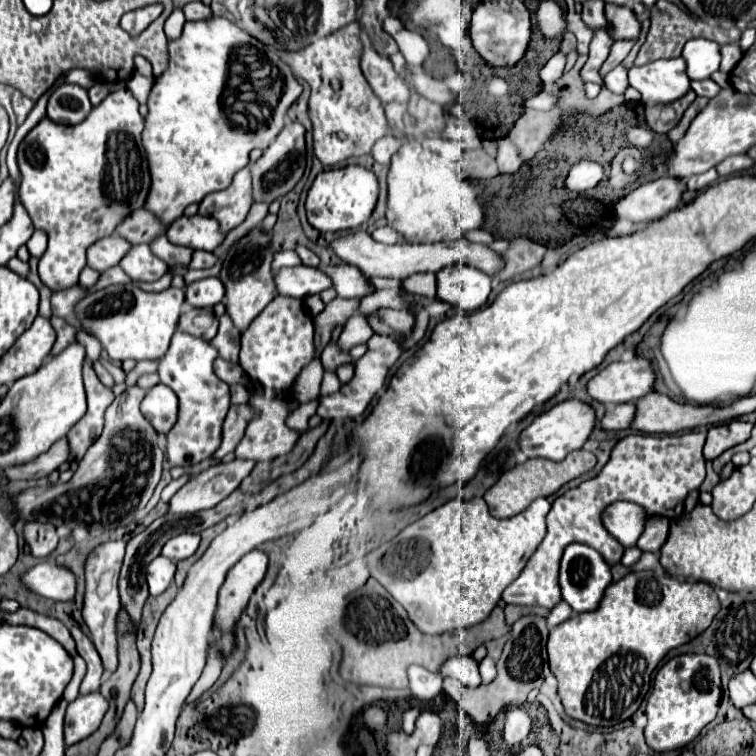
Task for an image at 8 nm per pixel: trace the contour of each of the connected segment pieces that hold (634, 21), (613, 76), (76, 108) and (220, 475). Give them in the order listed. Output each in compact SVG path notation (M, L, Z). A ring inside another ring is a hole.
M606 3L606 17L608 31L614 39L638 39L642 25L628 5Z
M618 65L616 69L612 69L610 73L604 75L604 85L612 91L612 93L624 93L624 89L628 87L628 77L626 77L626 69L622 65Z
M80 85L58 87L48 101L48 119L64 125L82 123L92 111L86 89Z
M214 463L210 469L192 477L168 503L170 515L192 515L216 507L252 471L254 463Z

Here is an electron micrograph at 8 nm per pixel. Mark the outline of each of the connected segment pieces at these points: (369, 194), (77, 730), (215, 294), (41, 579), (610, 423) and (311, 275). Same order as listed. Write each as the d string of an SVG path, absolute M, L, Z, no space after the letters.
M350 165L344 169L324 171L314 179L314 183L308 191L308 199L306 199L308 223L322 233L358 229L364 223L368 223L368 219L372 217L376 203L378 203L378 195L380 195L378 179L372 171L368 171L364 167Z
M100 693L78 695L78 699L74 699L66 711L66 721L64 721L66 745L74 745L90 737L100 727L106 709L108 703Z
M206 277L194 281L186 289L186 303L192 307L214 307L224 299L224 285L218 277Z
M38 563L28 569L20 583L34 595L52 599L52 601L70 601L76 591L74 575L64 567L52 567L48 563Z
M622 403L622 405L614 405L608 407L604 417L598 421L598 427L604 431L618 431L618 429L628 429L632 423L632 415L634 415L636 407L634 403Z
M298 265L290 269L280 269L280 273L276 275L276 291L280 295L306 299L326 289L332 289L332 279L322 269Z

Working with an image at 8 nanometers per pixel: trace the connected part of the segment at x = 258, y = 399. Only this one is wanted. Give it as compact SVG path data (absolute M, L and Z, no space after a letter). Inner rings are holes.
M252 395L248 405L256 411L256 417L248 423L246 435L240 441L240 447L236 447L236 451L234 451L236 459L248 459L248 461L260 463L260 461L272 461L276 457L290 453L300 435L296 431L288 429L288 425L286 425L290 409L284 403L284 399L266 399L264 395Z

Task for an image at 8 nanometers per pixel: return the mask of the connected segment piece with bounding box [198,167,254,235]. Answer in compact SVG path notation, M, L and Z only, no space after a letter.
M244 167L234 175L234 181L228 189L206 195L198 213L218 219L220 231L226 235L246 219L252 203L252 173L250 167Z

